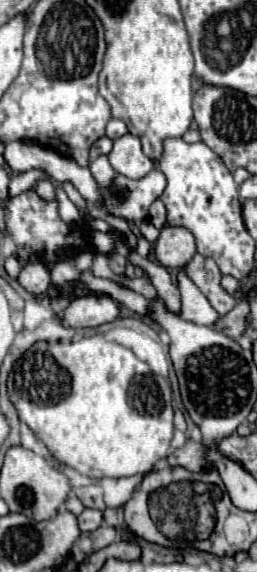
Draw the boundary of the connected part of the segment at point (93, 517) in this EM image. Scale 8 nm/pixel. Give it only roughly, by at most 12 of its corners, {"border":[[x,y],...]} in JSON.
{"border":[[84,509],[78,515],[82,533],[98,529],[104,517],[98,509]]}

